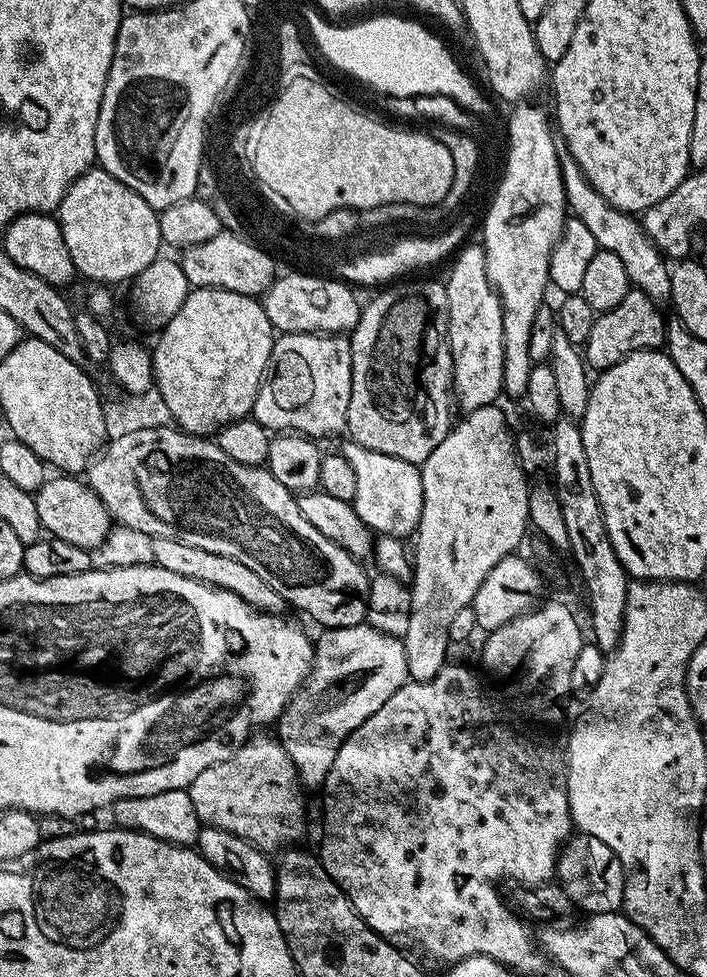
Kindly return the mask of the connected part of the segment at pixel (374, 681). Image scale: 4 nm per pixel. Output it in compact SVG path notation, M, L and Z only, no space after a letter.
M361 624L340 628L320 628L312 640L310 660L303 672L293 677L278 709L278 727L289 751L293 753L301 769L313 781L320 781L330 770L330 762L338 754L342 742L365 724L378 710L382 710L385 700L401 691L409 681L406 652L400 639L376 633Z

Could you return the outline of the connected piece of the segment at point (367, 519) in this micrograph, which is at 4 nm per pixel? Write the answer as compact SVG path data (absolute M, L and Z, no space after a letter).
M385 456L359 457L355 465L358 490L351 500L358 518L377 537L389 537L405 546L411 545L419 532L423 506L423 474L414 464Z

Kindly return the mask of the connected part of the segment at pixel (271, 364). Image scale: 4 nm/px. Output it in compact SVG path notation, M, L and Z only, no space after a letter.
M291 334L277 339L270 350L258 394L254 398L250 422L258 430L273 438L299 438L313 446L325 446L328 442L343 437L346 402L350 398L350 370L348 353L339 343L317 340L315 336Z

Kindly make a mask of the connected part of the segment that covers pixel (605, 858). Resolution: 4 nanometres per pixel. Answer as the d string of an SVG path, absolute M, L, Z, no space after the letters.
M576 834L560 849L560 857L556 860L555 879L564 888L568 901L580 912L606 914L621 911L624 903L624 871L622 862L606 846L606 842L598 842L598 838Z

